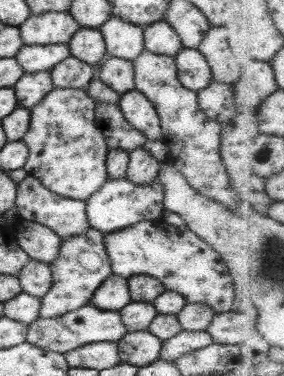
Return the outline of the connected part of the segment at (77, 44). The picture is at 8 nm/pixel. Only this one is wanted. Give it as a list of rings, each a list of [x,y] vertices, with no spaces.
[[[79,27],[66,45],[69,54],[85,64],[100,63],[105,57],[105,46],[98,29]]]

